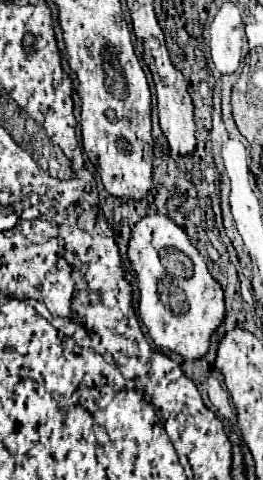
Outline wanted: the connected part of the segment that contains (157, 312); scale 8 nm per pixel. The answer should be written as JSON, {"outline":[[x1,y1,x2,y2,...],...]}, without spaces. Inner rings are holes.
{"outline":[[159,213,143,217,133,227,133,233,131,233,129,261,131,261,131,267,137,275,137,285,139,285,139,295,141,295,139,297,139,313,141,313,141,319,147,327,147,333,153,339,153,343,163,351,167,349,167,351,173,351,173,353,181,355,183,359,201,359,201,357,205,357,207,351,209,351,209,345,211,345,211,335,217,331,217,327,225,319,223,289,211,277,203,257,191,245,185,231,181,227,177,227,173,221,169,221,167,217,159,215],[185,257,191,261,191,269,175,267,175,265,185,263]]}

